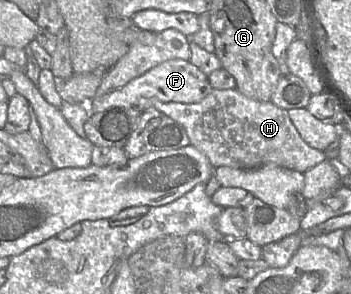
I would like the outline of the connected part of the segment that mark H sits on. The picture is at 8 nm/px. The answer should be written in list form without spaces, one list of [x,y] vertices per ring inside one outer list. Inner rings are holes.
[[[212,89],[203,100],[190,104],[141,98],[136,107],[140,111],[154,108],[182,125],[190,145],[201,151],[214,168],[252,169],[276,164],[305,173],[327,159],[324,151],[311,147],[303,140],[290,120],[288,110],[271,101],[249,98],[236,89]]]

